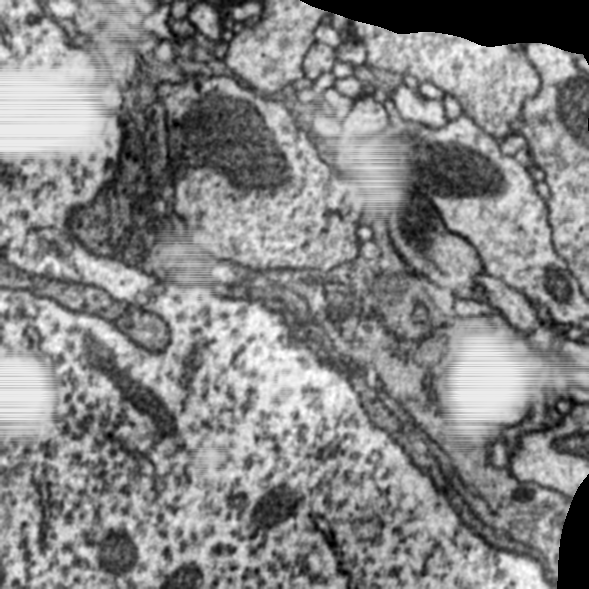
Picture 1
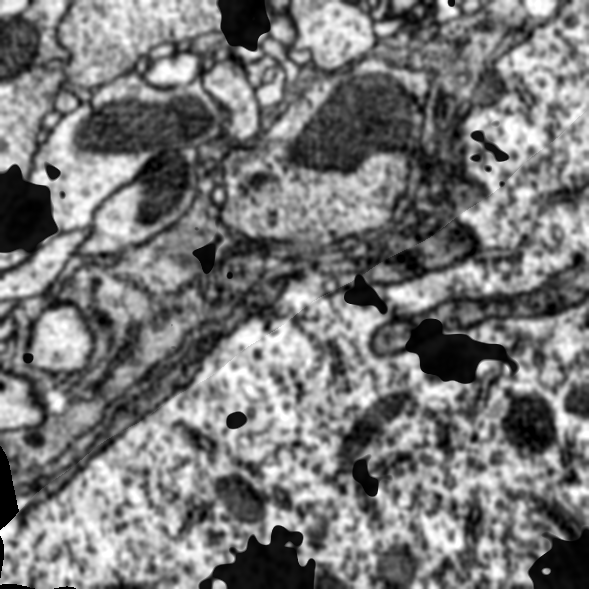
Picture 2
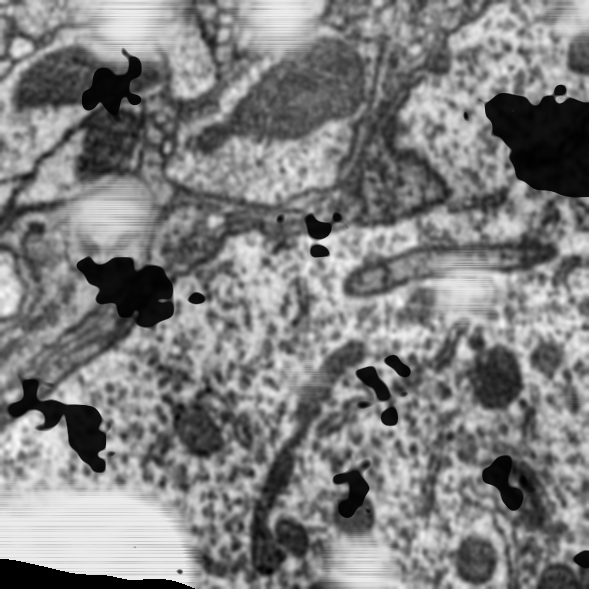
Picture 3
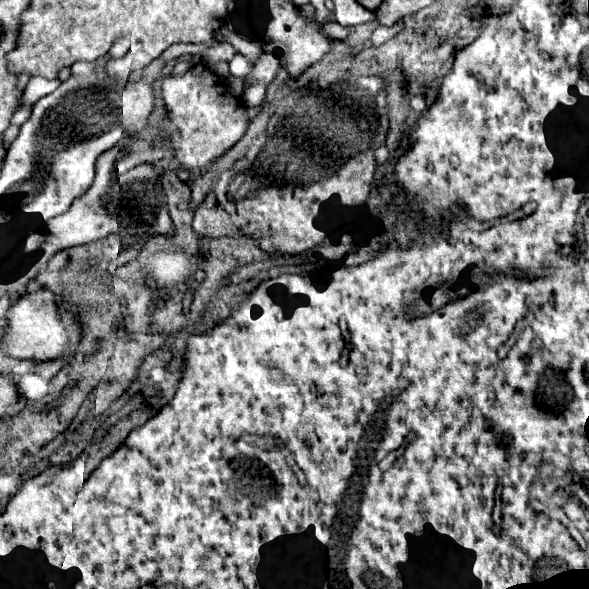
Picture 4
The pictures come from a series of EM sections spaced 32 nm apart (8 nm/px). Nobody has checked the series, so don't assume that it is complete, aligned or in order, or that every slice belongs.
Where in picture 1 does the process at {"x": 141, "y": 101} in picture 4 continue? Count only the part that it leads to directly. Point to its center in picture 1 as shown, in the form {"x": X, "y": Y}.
{"x": 414, "y": 107}

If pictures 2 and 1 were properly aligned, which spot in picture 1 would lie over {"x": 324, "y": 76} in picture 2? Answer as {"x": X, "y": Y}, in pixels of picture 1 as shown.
{"x": 271, "y": 103}

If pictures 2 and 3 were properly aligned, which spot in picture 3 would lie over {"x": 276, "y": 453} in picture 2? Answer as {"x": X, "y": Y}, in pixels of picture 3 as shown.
{"x": 241, "y": 389}

